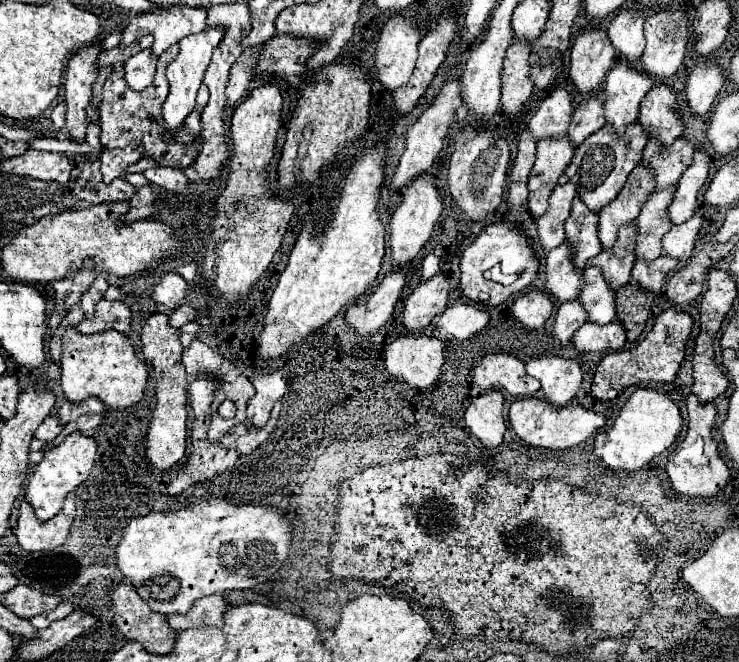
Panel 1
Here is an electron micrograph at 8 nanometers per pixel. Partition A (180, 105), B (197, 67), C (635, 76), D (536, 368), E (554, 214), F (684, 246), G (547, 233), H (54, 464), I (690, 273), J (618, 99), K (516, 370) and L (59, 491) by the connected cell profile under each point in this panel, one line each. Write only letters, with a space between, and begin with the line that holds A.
A B
C J
D
E G
F
H L
I
K

